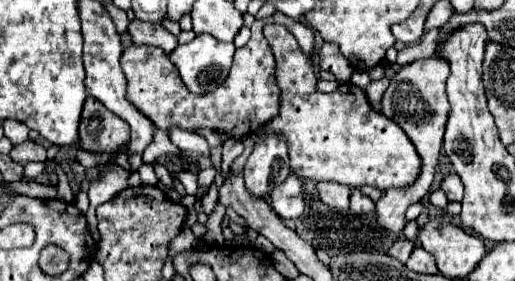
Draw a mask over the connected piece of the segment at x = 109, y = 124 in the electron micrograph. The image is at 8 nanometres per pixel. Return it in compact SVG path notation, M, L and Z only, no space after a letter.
M87 99L81 125L79 125L79 147L91 153L109 153L111 159L129 145L129 125L107 111L97 99Z

